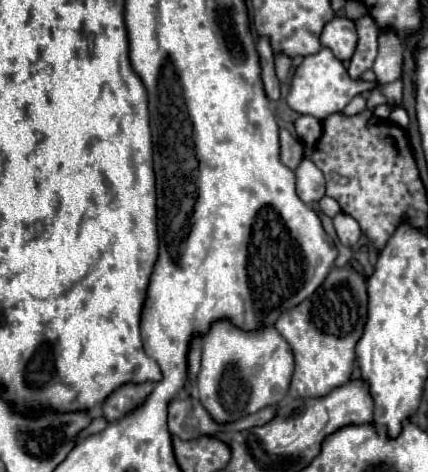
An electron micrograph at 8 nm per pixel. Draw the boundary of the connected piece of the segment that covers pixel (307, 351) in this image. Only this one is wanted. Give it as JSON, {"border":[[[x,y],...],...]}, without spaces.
{"border":[[[346,263],[328,273],[322,291],[318,289],[296,309],[282,313],[280,321],[276,321],[276,329],[288,341],[296,365],[288,391],[292,399],[324,397],[332,389],[350,381],[354,369],[354,347],[366,325],[366,305],[366,277],[362,277],[352,263]]]}

